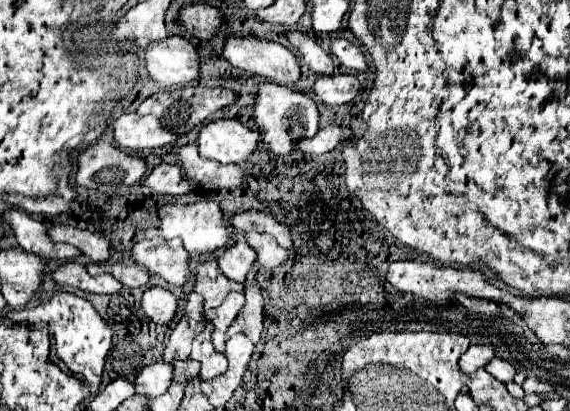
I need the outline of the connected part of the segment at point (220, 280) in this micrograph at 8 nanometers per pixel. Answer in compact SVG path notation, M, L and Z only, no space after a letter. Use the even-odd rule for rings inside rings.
M212 259L212 261L206 261L206 263L198 263L194 291L206 297L206 303L204 303L206 309L214 309L214 307L218 307L224 301L224 297L228 293L232 293L232 291L240 291L242 293L244 285L240 285L236 281L230 281L220 271L216 259Z

